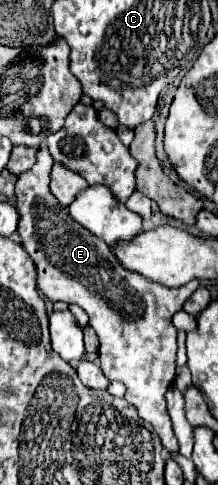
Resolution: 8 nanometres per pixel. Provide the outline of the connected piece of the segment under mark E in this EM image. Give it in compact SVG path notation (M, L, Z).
M46 146L38 148L36 158L36 164L28 172L20 174L16 182L16 210L20 214L18 234L22 238L22 248L36 266L36 286L52 302L78 304L86 310L90 326L100 340L98 354L104 374L108 380L120 380L126 384L124 398L136 406L142 420L154 426L164 448L178 452L178 442L172 432L172 420L164 400L164 394L176 376L176 328L172 326L172 314L184 306L200 282L192 280L182 288L168 288L138 272L126 270L114 250L72 220L68 210L52 196L48 184L54 160Z

